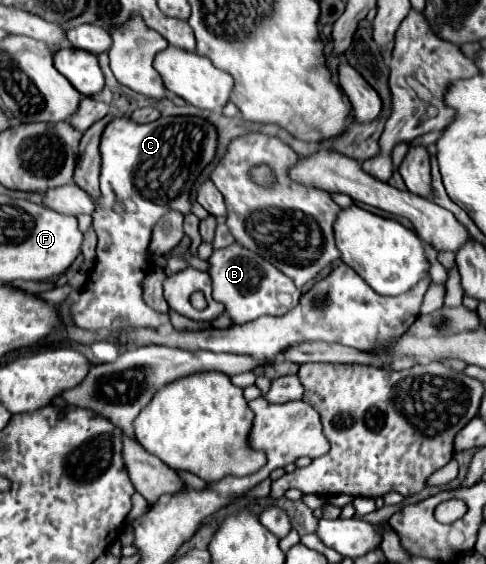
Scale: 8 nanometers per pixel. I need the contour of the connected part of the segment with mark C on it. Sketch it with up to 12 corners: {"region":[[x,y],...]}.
{"region":[[196,116],[108,122],[84,330],[158,328],[152,226],[190,212],[216,154]]}

